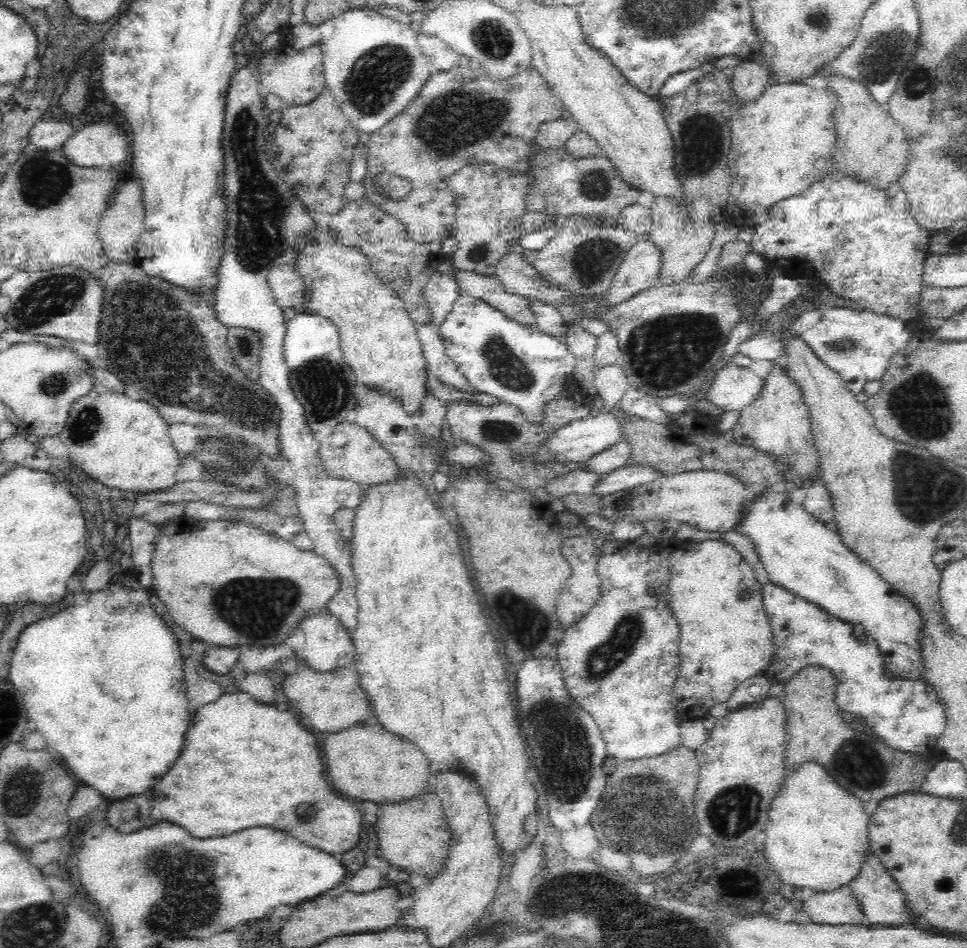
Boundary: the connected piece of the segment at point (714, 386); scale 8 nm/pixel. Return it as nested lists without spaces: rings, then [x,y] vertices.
[[[733,361],[726,363],[708,387],[707,401],[724,412],[750,406],[765,384],[764,380],[748,376],[746,372],[744,368],[736,368]]]

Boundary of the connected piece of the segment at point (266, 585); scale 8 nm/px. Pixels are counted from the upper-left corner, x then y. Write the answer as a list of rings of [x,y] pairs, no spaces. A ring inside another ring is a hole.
[[[184,514],[179,517],[168,518],[168,520],[164,520],[157,525],[152,546],[154,554],[152,554],[150,570],[152,570],[152,590],[156,592],[156,598],[166,604],[166,610],[168,610],[170,616],[174,618],[174,622],[180,628],[190,632],[195,640],[208,642],[211,646],[240,647],[241,645],[252,645],[259,647],[285,642],[286,638],[288,638],[288,629],[294,627],[302,617],[321,608],[326,608],[328,602],[336,596],[336,592],[340,590],[340,584],[342,584],[342,577],[336,573],[336,568],[326,557],[317,555],[314,551],[304,552],[298,550],[294,544],[290,544],[287,540],[262,531],[254,524],[239,521],[238,519],[205,521],[196,520]]]

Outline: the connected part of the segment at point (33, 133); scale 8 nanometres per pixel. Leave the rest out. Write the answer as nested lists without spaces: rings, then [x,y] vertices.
[[[66,116],[66,118],[52,118],[51,120],[46,117],[33,123],[28,140],[40,149],[54,151],[59,150],[74,133],[72,118]]]

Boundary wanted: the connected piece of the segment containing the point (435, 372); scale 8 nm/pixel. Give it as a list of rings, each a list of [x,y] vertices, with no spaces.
[[[425,325],[418,329],[418,338],[422,345],[428,373],[443,386],[453,388],[462,395],[478,395],[479,391],[464,377],[456,363],[445,353],[441,343],[439,326]]]

